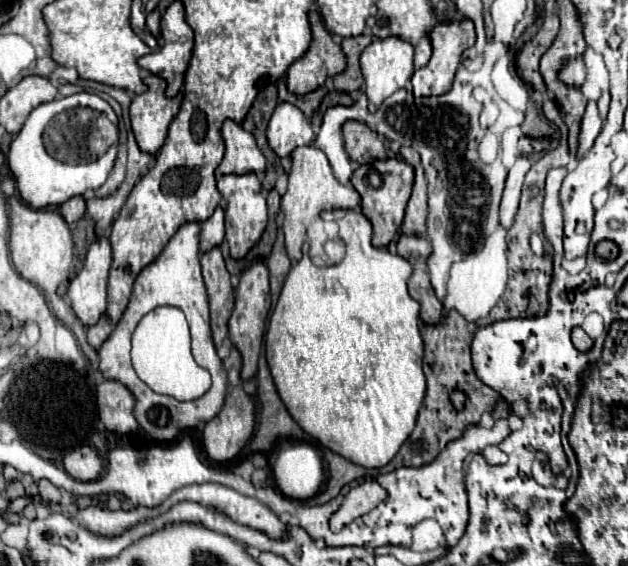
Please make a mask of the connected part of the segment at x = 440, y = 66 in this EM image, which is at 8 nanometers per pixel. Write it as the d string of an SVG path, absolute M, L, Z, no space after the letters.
M463 19L459 23L439 23L433 31L431 31L431 43L433 43L433 55L431 61L421 67L415 69L411 83L413 83L413 95L415 97L429 97L429 95L443 95L451 89L455 71L461 63L461 53L471 47L475 43L475 27L469 19Z

